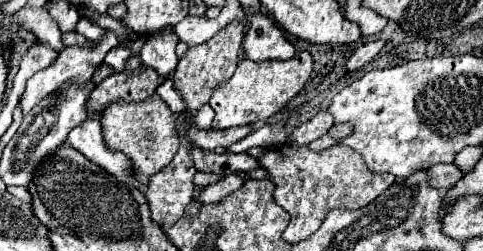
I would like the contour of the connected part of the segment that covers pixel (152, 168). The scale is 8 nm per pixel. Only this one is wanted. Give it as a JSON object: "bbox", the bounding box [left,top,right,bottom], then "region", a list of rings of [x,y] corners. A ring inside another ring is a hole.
{"bbox":[101,95,179,179],"region":[[[151,95],[151,99],[139,103],[113,103],[107,107],[101,123],[107,145],[115,151],[131,155],[135,171],[139,171],[143,179],[149,179],[155,175],[155,171],[161,171],[179,149],[179,137],[175,135],[175,115],[159,95]]]}

